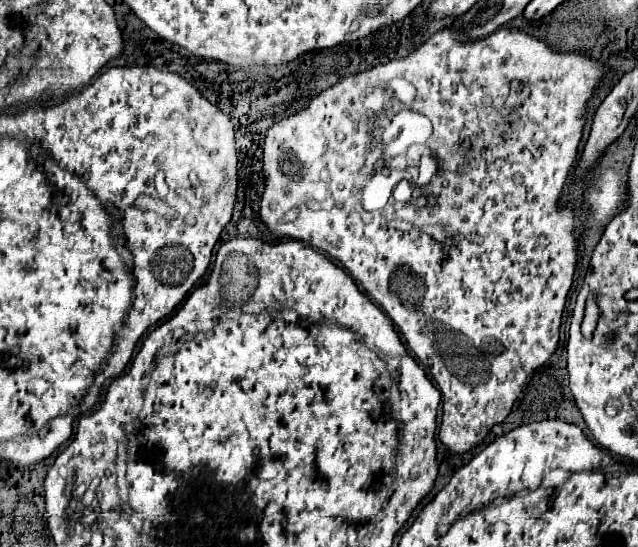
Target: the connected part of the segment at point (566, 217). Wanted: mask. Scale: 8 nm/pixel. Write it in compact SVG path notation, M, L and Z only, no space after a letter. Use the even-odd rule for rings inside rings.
M500 28L494 34L490 34L488 38L482 38L482 40L476 40L476 42L460 42L454 36L452 30L442 30L442 32L434 34L428 42L424 42L420 48L416 48L404 60L394 60L394 62L390 62L386 66L376 66L370 72L356 74L356 76L346 78L346 80L338 82L336 86L324 90L322 94L318 94L310 102L308 108L304 108L296 116L284 118L282 122L274 124L272 130L268 130L268 134L266 134L266 144L264 144L266 190L264 190L262 204L260 204L262 222L270 228L270 232L274 236L290 236L290 238L302 240L310 248L322 250L322 252L330 254L332 258L338 258L338 262L352 274L352 278L358 284L364 286L362 290L378 306L384 308L384 312L394 322L394 326L400 330L400 334L408 340L408 344L412 344L412 340L414 340L414 354L430 370L432 378L436 380L436 384L438 384L438 388L442 392L444 416L442 416L442 422L440 422L440 428L438 428L438 438L452 452L468 452L478 442L482 442L486 438L486 434L492 430L492 426L500 424L510 414L514 400L522 392L524 378L532 370L542 366L554 354L554 350L558 346L566 294L568 294L568 290L572 286L574 266L576 266L576 240L572 238L572 230L574 230L572 214L574 214L574 210L572 208L560 208L560 198L562 198L562 190L564 190L564 184L566 184L566 178L568 178L568 170L570 170L570 166L574 164L574 160L578 156L580 132L582 132L582 126L584 126L584 106L586 106L588 98L592 98L592 92L594 92L594 88L596 88L596 84L598 84L598 80L602 76L602 68L604 66L600 62L594 62L594 60L590 60L586 56L554 54L544 42L540 42L540 40L528 36L528 34L508 30L508 28ZM350 80L356 80L356 86L352 90L354 92L352 100L350 100ZM512 80L520 80L524 84L530 84L530 96L520 106L516 106L516 114L506 116L502 112L502 108L504 108L504 102L506 102L506 98L510 94ZM399 112L406 113L402 129L403 137L407 132L411 131L411 146L406 146L405 155L407 155L407 150L409 154L410 148L412 150L413 147L414 160L420 161L420 157L424 155L436 156L436 160L440 160L442 168L448 168L452 172L441 171L441 176L435 176L430 181L432 190L439 193L439 200L434 199L431 204L427 200L426 203L414 202L413 200L402 203L390 200L382 210L372 212L372 222L382 220L382 222L386 222L384 226L365 224L356 202L358 202L358 186L363 188L365 184L362 174L370 175L375 171L370 162L372 132L377 135L382 134L383 130ZM462 142L470 142L470 148L468 148L466 154L462 154L458 150L458 144L462 144ZM427 203L428 206L431 205L429 215L427 215L427 212L422 213L424 208L428 208ZM434 224L446 226L448 238L454 240L454 242L448 242L452 246L446 248L444 244L436 242L432 236L428 236L426 232L422 232L420 229L422 226ZM512 368L516 368L516 378L508 380L508 374L510 374Z

